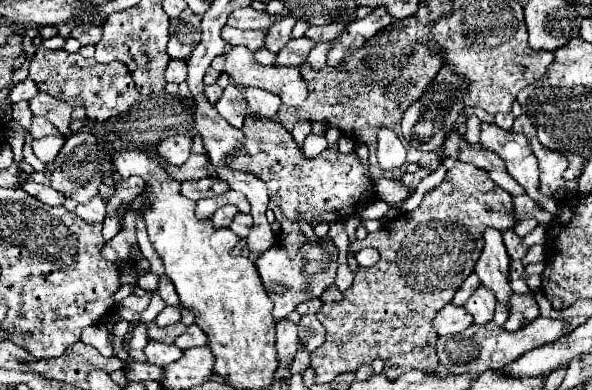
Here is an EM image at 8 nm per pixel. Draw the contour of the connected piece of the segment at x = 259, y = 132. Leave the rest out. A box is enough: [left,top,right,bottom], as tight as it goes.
[228,117,373,257]

